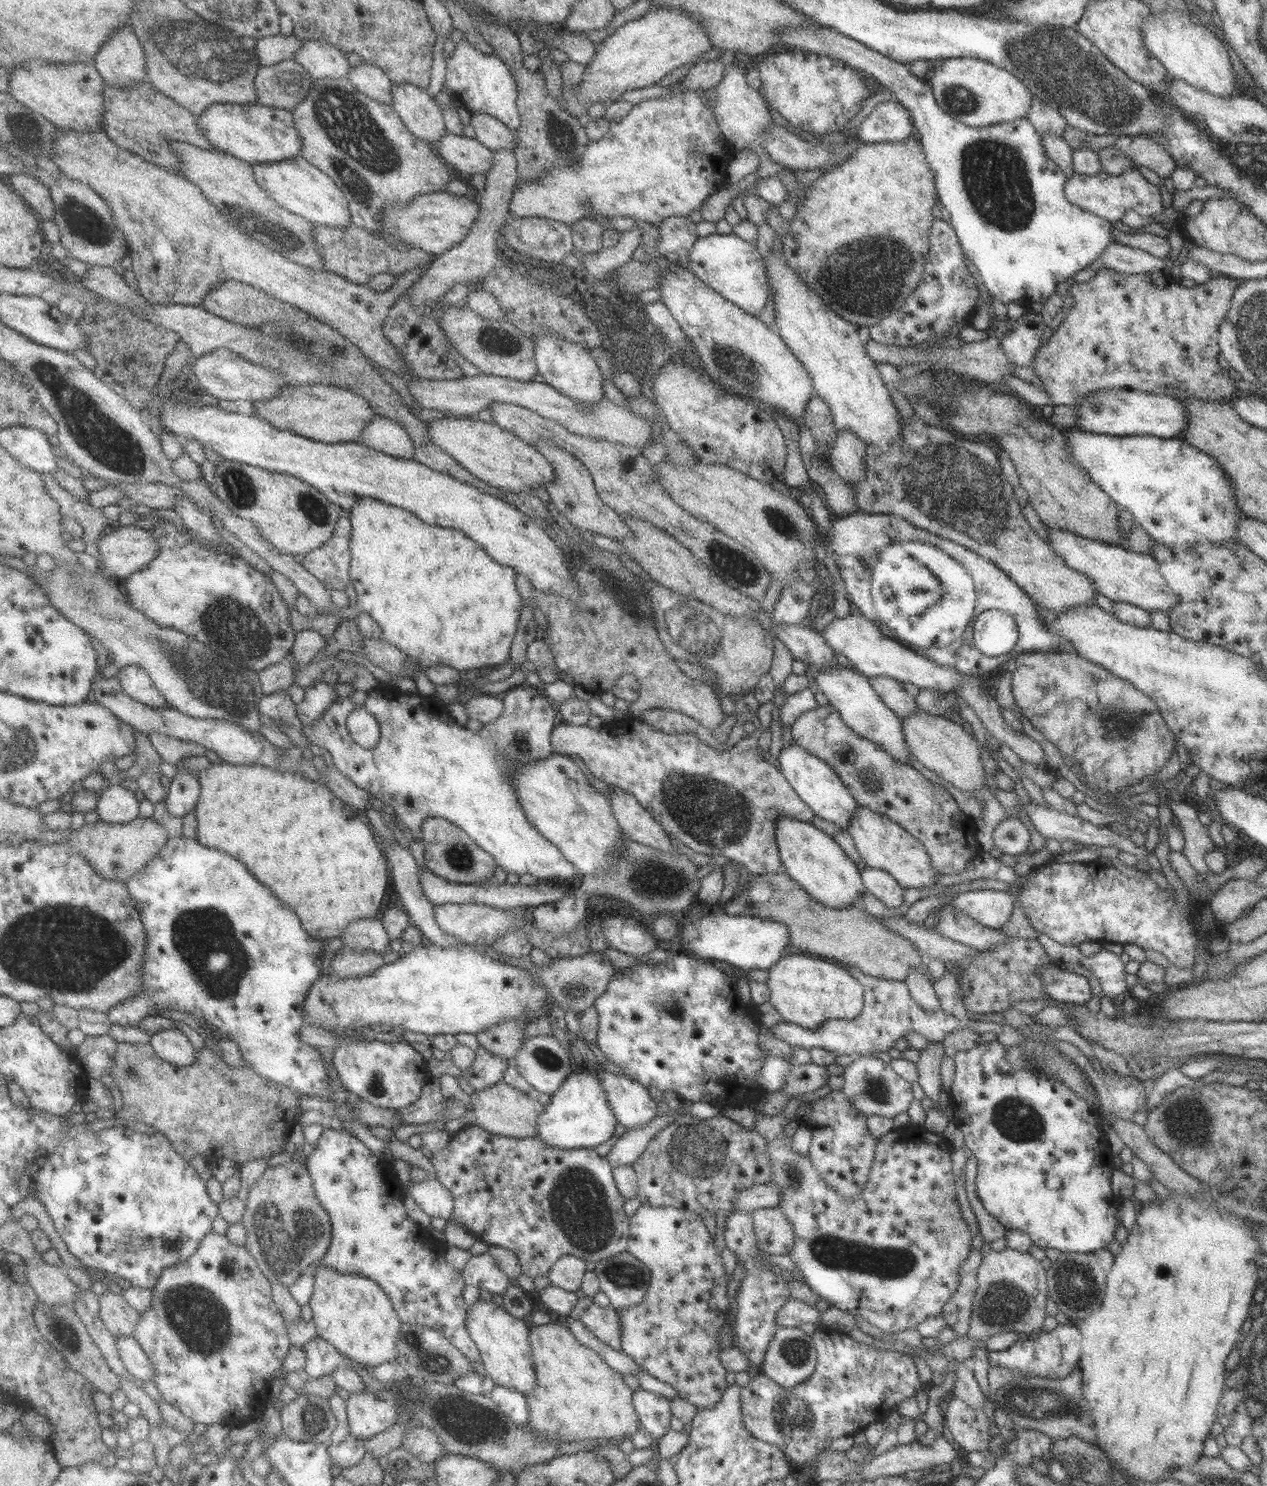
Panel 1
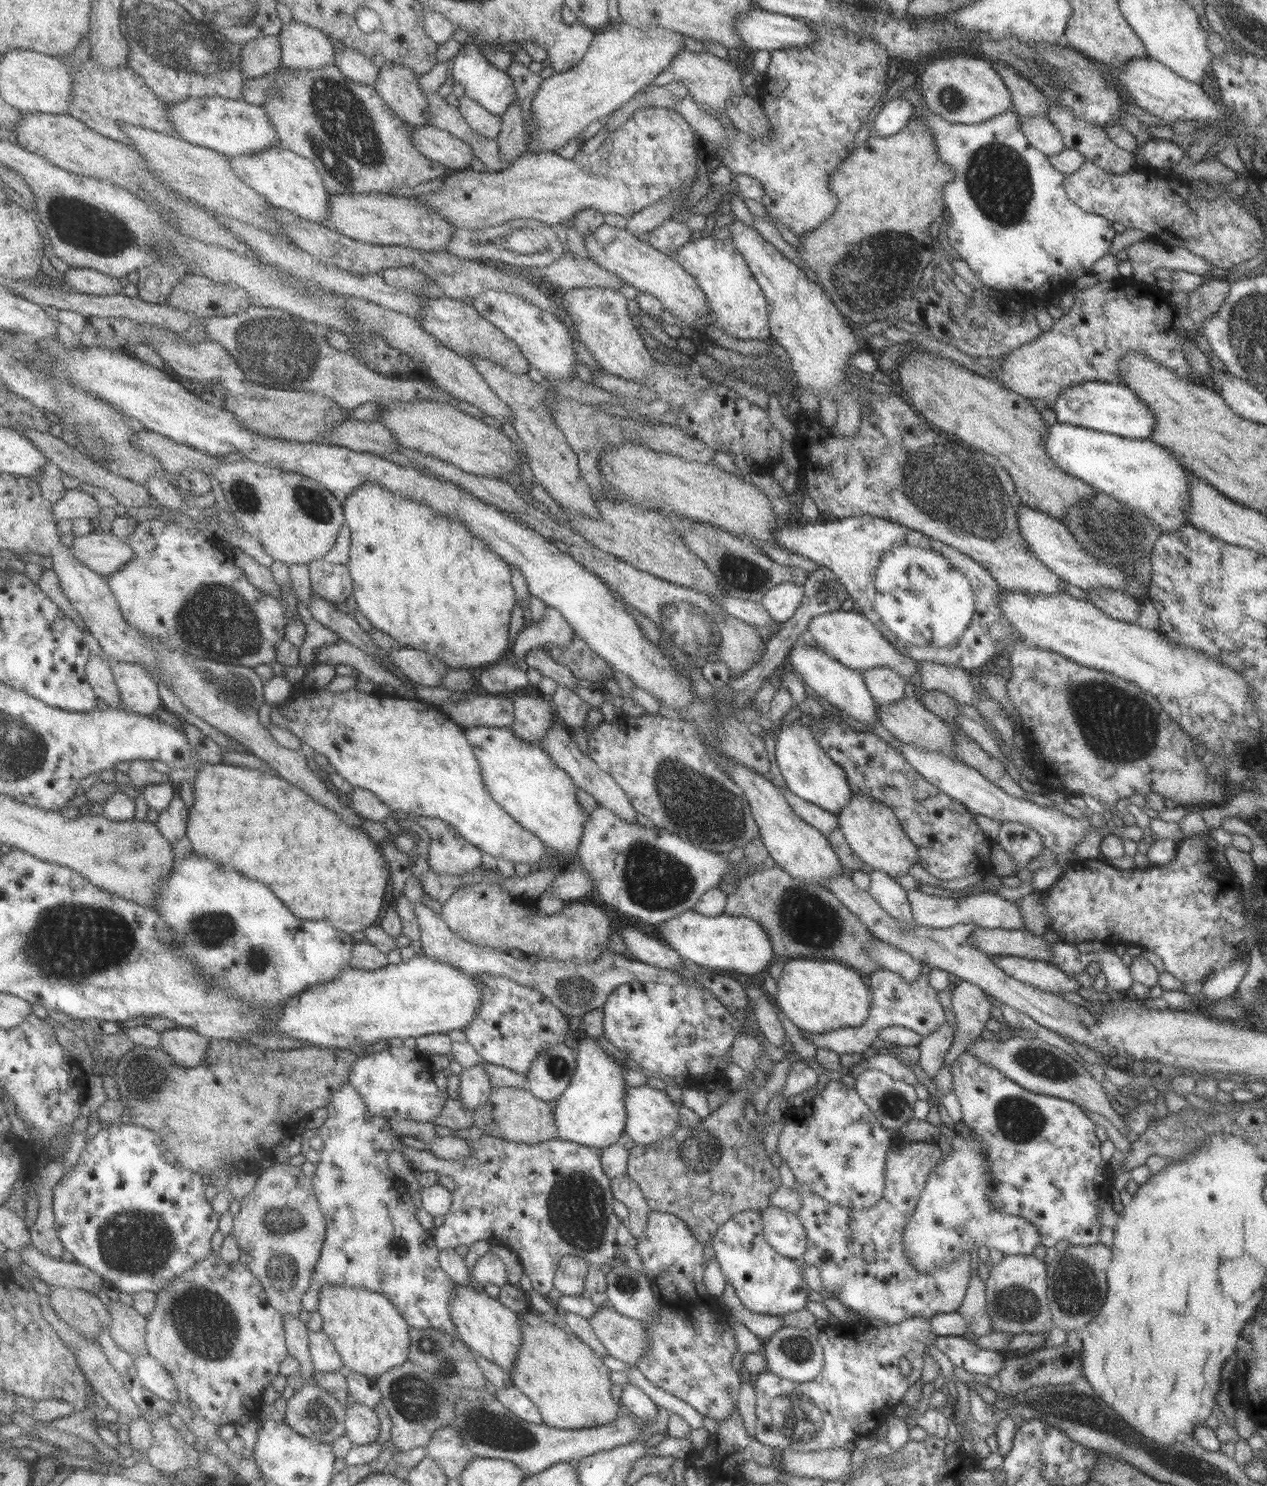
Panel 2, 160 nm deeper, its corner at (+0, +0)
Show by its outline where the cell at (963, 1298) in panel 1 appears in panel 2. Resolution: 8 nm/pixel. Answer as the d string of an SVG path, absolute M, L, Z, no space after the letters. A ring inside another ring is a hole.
M971 1274L965 1299L957 1311L966 1320L968 1331L977 1337L989 1335L994 1329L992 1318L986 1312L987 1294L985 1290L986 1284L978 1274Z

